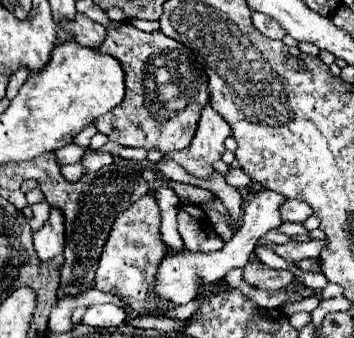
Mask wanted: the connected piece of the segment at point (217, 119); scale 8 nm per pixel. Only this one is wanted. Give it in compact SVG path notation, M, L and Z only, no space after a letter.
M206 104L198 122L196 136L192 140L192 146L188 146L188 150L168 154L168 158L178 162L192 176L210 178L210 174L214 172L210 162L218 160L226 152L224 140L230 134L232 130L228 122L210 104Z

